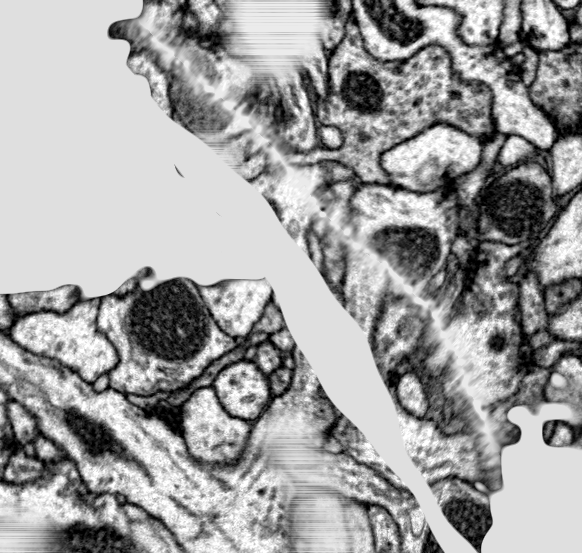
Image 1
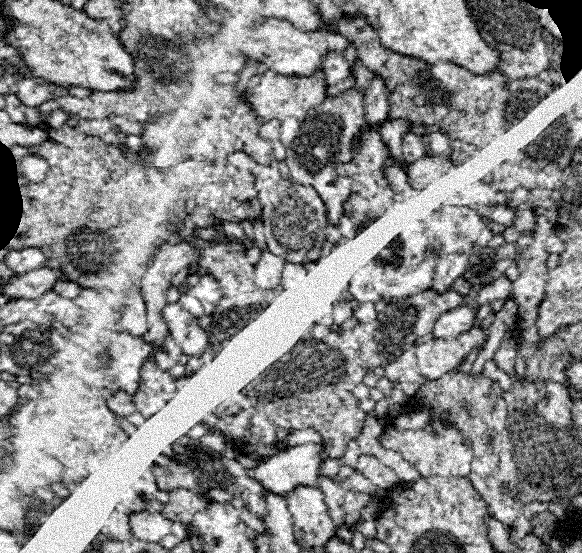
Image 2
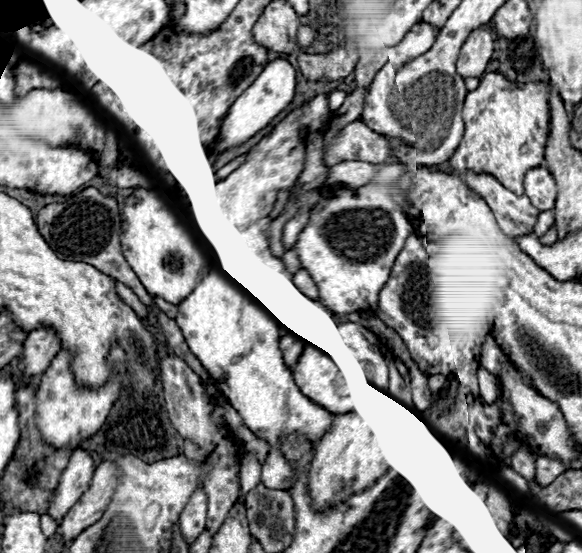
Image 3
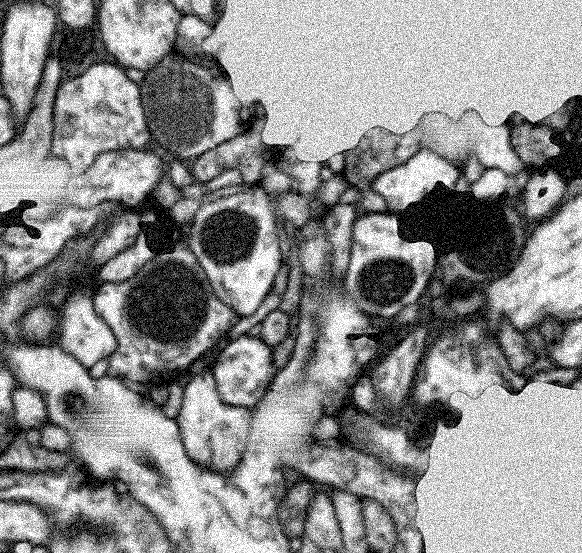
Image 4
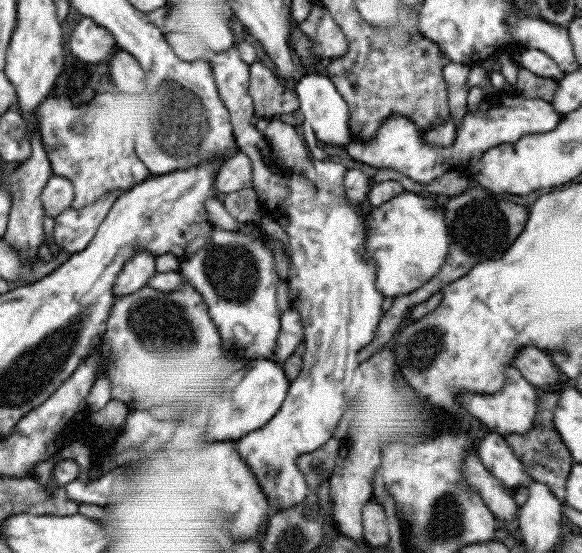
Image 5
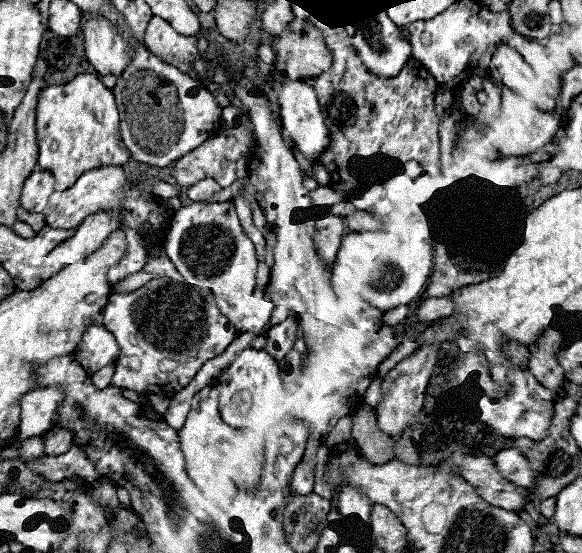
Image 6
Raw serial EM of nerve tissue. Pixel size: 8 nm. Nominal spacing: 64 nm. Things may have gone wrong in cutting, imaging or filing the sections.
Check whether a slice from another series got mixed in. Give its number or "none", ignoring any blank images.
2

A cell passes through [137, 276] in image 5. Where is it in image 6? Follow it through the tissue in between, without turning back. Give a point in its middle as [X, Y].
[109, 254]

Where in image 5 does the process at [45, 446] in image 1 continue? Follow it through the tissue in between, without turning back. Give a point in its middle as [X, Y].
[67, 470]

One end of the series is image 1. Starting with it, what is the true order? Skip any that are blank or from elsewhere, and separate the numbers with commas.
1, 4, 6, 3, 5

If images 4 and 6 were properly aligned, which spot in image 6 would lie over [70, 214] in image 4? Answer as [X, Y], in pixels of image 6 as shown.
[55, 226]

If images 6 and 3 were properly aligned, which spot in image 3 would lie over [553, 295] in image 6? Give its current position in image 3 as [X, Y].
[4, 275]

